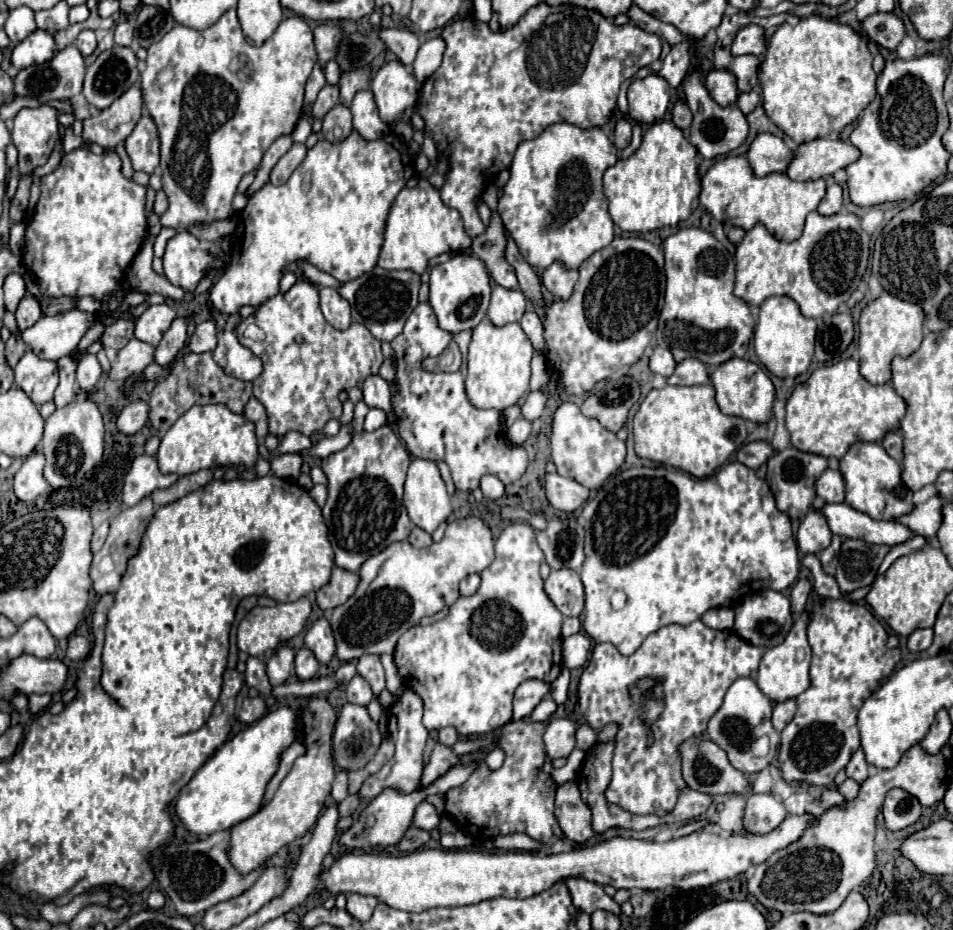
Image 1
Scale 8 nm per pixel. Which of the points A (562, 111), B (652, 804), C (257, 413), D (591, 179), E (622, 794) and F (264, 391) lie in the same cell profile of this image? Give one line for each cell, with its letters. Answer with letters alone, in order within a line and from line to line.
A
B E
C
D
F

